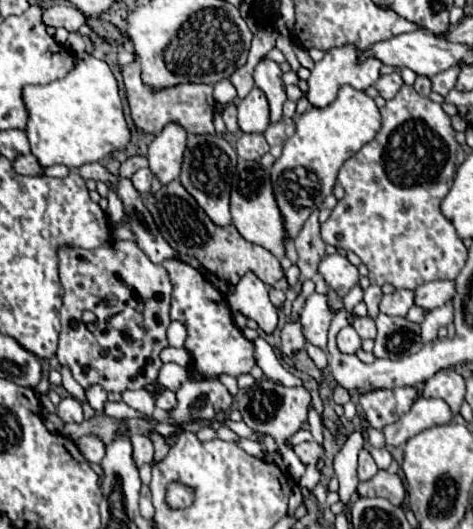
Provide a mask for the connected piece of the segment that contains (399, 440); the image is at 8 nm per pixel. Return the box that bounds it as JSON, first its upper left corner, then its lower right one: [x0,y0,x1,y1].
[383,397,453,447]

